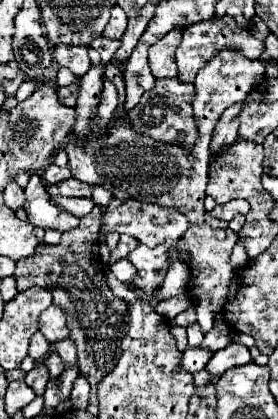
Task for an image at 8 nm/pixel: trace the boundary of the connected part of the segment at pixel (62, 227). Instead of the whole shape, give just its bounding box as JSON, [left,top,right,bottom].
[25,176,79,232]

